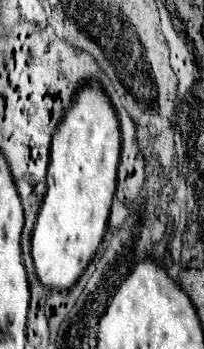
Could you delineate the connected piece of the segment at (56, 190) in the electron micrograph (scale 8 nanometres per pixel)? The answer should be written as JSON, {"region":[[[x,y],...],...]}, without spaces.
{"region":[[[93,85],[83,87],[53,135],[47,193],[31,237],[35,273],[45,287],[57,291],[73,287],[93,259],[105,235],[115,195],[119,151],[117,115],[107,95]]]}

